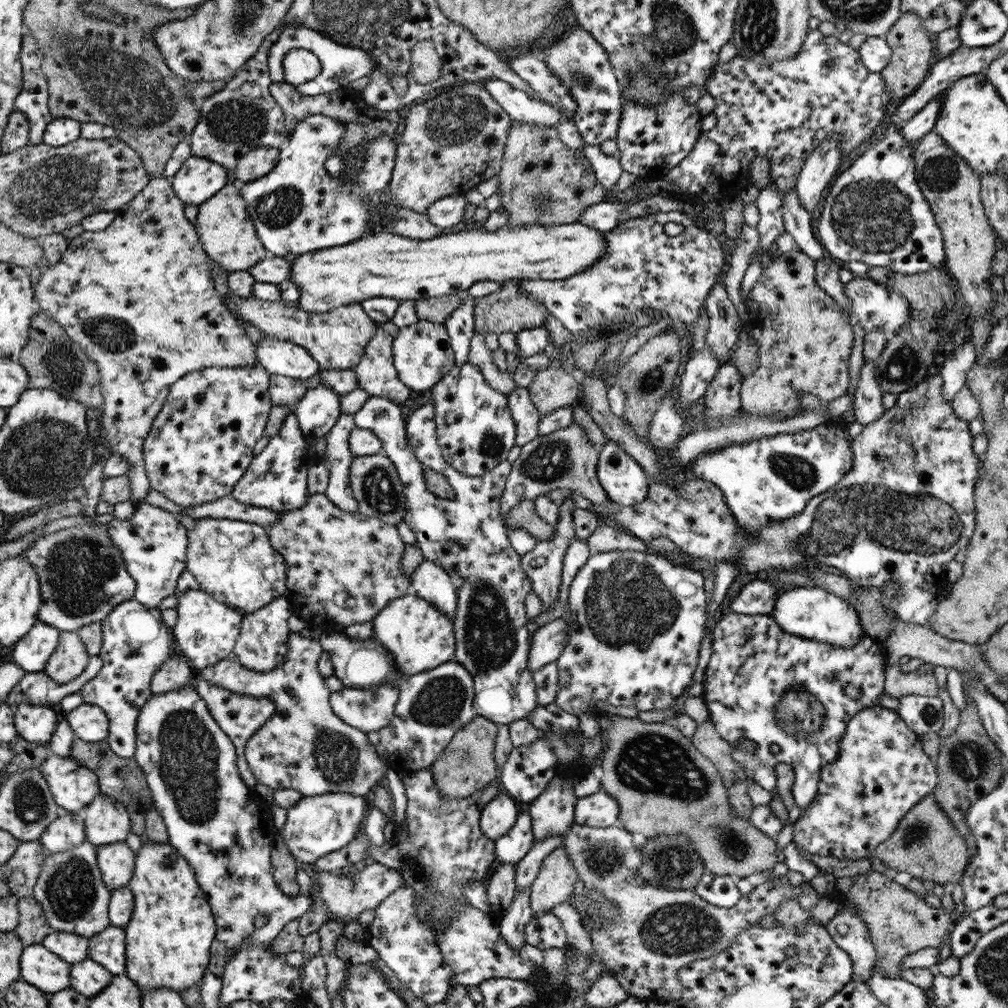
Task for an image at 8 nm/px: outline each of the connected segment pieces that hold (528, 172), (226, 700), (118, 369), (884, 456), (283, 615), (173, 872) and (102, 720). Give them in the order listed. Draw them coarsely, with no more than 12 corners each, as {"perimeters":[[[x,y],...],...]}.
{"perimeters":[[[573,120],[510,122],[488,211],[575,224],[609,199]],[[204,679],[197,691],[236,746],[247,785],[258,784],[248,742],[277,706]],[[169,178],[42,270],[38,315],[97,363],[102,437],[174,383],[260,364]],[[930,376],[853,468],[746,538],[720,488],[599,512],[741,573],[839,569],[928,626],[983,468]],[[284,595],[243,615],[232,655],[272,671],[289,654],[292,602]],[[169,842],[127,886],[125,974],[142,990],[204,980],[208,896]],[[83,703],[63,714],[76,738],[104,741],[109,715]]]}

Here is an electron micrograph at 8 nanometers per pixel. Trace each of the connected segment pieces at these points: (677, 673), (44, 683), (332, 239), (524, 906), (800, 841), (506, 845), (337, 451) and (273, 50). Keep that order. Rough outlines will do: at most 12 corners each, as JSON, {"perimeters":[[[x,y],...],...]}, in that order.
{"perimeters":[[[593,553],[570,585],[562,710],[686,695],[704,574]],[[90,656],[78,678],[57,683],[44,671],[24,673],[5,699],[52,707],[82,690],[103,660]],[[308,115],[277,166],[239,184],[271,256],[372,233],[398,139],[368,142],[354,180],[324,164],[347,128]],[[531,885],[515,893],[497,921],[501,938],[520,953],[533,917]],[[898,711],[851,718],[794,822],[810,854],[858,860],[933,794]],[[528,812],[495,840],[501,863],[516,864],[532,848],[534,833]],[[354,414],[341,415],[325,437],[329,484],[324,494],[358,511],[350,468]],[[305,25],[286,27],[269,48],[269,77],[285,83],[283,58],[312,51],[316,96],[348,88],[378,67],[366,50]]]}

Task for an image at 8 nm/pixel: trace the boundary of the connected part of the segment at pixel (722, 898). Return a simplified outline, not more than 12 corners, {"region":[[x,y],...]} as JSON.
{"region":[[705,872],[694,891],[709,904],[730,909],[743,895],[737,876]]}

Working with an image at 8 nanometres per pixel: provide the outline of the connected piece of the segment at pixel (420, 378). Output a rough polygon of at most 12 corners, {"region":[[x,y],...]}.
{"region":[[415,319],[392,350],[398,378],[431,389],[456,364],[445,324]]}

